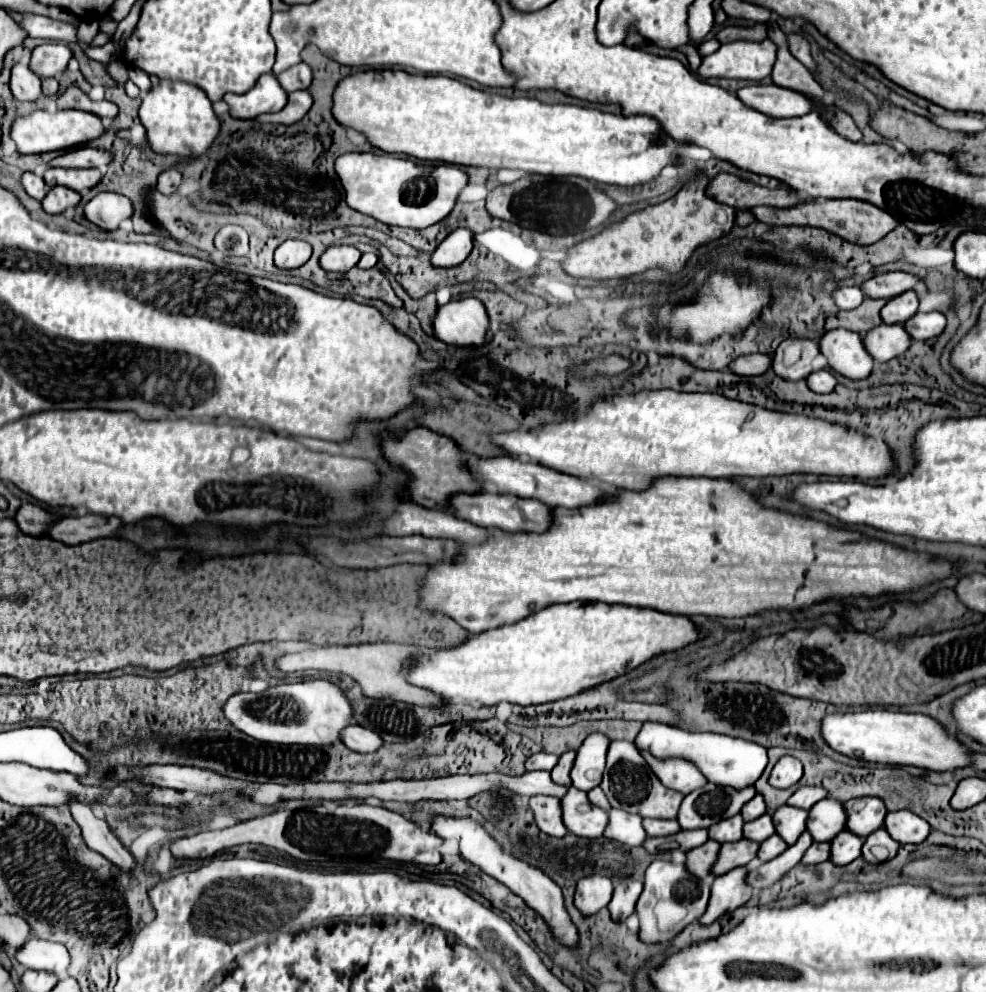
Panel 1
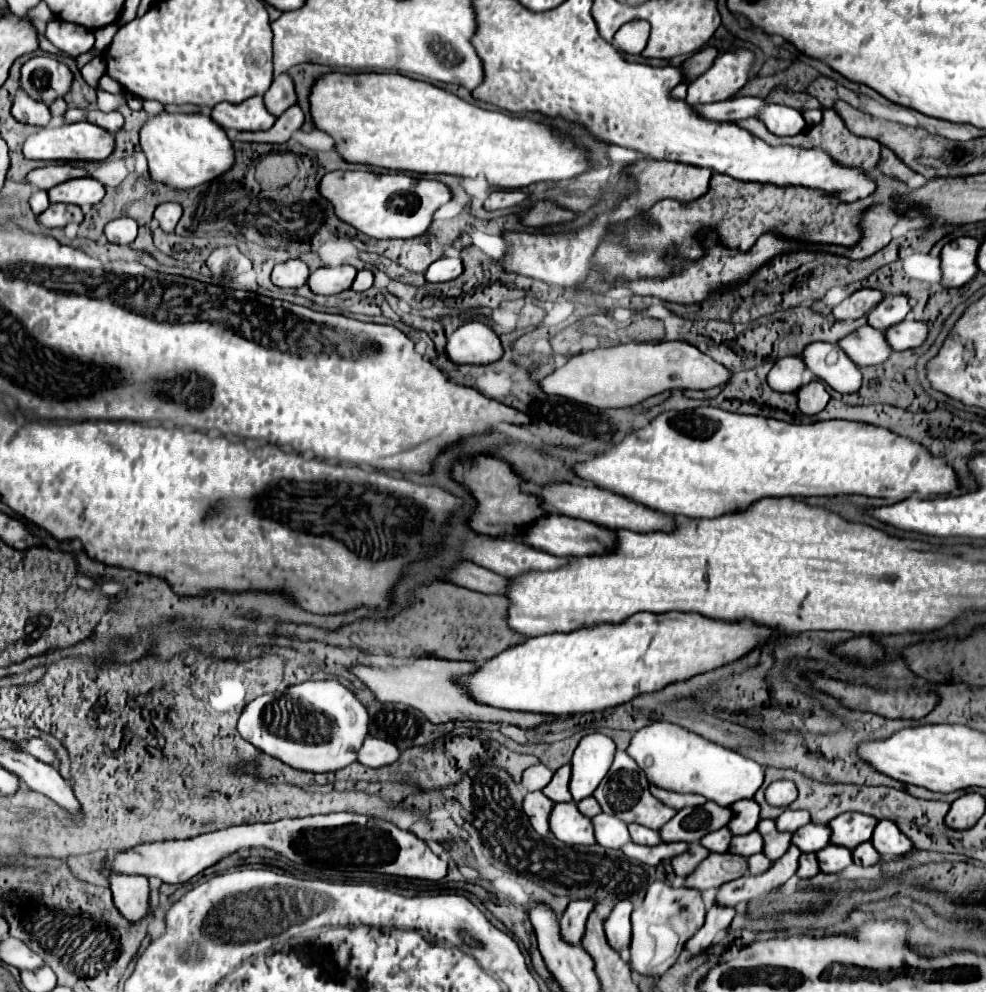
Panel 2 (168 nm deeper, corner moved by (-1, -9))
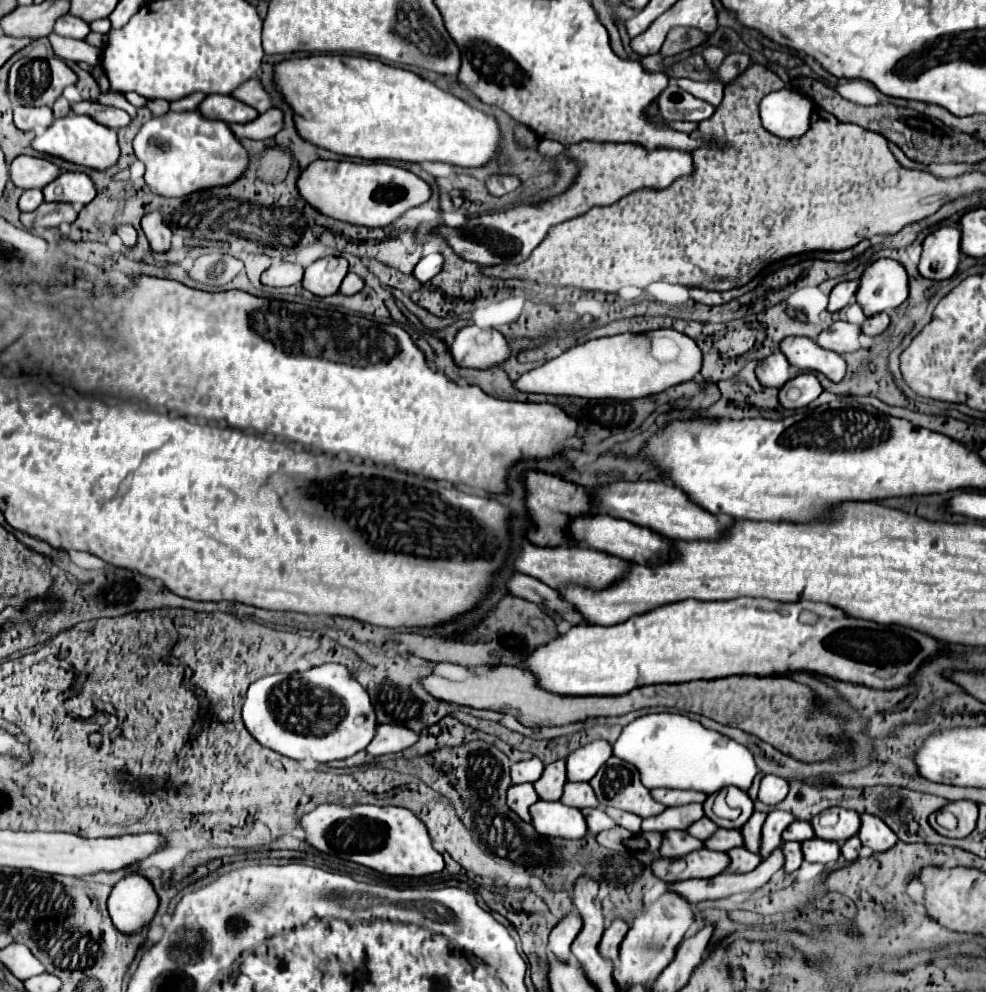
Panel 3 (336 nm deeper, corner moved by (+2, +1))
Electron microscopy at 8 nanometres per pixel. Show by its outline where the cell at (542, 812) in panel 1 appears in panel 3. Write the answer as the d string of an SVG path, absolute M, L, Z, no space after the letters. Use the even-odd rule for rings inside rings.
M514 784L506 792L506 804L510 810L514 810L524 822L530 822L530 812L528 808L538 802L538 794L532 784Z

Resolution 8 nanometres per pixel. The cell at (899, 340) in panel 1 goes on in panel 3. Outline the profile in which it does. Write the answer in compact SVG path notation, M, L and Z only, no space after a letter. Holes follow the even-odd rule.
M834 322L832 326L824 328L818 334L816 342L826 350L842 354L842 352L854 352L860 348L858 336L860 336L860 326L850 322Z

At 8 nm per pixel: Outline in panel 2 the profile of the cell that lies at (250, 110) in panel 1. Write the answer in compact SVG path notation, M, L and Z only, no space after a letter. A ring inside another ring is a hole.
M261 96L243 100L241 104L217 104L211 118L223 128L235 130L269 130L275 124L275 116L265 108Z

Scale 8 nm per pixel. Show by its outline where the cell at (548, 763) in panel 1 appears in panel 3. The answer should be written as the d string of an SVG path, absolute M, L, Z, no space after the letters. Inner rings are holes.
M530 758L524 762L516 762L510 768L510 776L514 784L524 784L524 782L536 782L542 776L544 764L538 758Z

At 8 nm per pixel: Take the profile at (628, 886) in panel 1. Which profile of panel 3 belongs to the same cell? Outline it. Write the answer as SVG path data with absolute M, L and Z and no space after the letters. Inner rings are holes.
M616 918L604 932L602 936L602 942L598 946L602 958L612 958L612 962L618 958L618 948L620 948L620 942L622 938L626 936L628 932L628 924L622 920L622 918Z

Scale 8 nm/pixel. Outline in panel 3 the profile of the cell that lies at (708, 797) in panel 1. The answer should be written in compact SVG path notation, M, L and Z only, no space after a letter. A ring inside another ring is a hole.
M686 804L676 808L666 808L658 816L650 816L642 820L642 830L648 832L666 832L666 830L686 830L692 822L704 816L702 804Z

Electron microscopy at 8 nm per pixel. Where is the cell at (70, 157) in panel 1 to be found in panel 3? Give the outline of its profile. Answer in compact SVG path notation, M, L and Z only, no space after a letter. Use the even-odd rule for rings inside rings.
M18 156L10 164L10 180L22 190L44 188L56 176L58 176L58 168L46 158Z

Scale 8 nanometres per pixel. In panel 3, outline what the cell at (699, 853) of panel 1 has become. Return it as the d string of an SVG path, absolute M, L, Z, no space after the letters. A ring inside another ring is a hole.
M670 830L670 832L664 832L662 834L662 846L660 846L660 856L664 858L680 858L688 852L694 852L698 848L702 848L704 844L690 836L688 832L682 832L682 830Z

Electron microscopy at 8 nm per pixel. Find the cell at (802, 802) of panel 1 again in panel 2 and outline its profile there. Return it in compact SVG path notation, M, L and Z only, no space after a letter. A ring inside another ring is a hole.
M787 808L775 822L777 822L777 828L785 832L795 832L797 828L811 822L811 816L809 816L809 810L789 810Z

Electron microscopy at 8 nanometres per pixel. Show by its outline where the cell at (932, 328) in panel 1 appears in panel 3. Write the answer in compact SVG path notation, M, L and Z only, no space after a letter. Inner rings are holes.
M878 314L878 316L870 316L862 322L862 334L868 336L878 336L882 334L890 324L890 316L888 314Z

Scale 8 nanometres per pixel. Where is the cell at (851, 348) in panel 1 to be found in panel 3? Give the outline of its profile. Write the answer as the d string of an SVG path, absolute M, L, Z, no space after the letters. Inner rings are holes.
M784 338L780 350L786 354L786 360L802 372L822 372L832 382L840 382L846 374L842 356L820 348L810 338Z

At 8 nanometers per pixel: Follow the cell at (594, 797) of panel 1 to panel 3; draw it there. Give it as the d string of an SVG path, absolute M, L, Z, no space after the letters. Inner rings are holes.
M568 782L560 802L566 806L580 808L580 810L586 806L598 806L598 798L596 798L596 794L588 782L574 782L574 784Z

